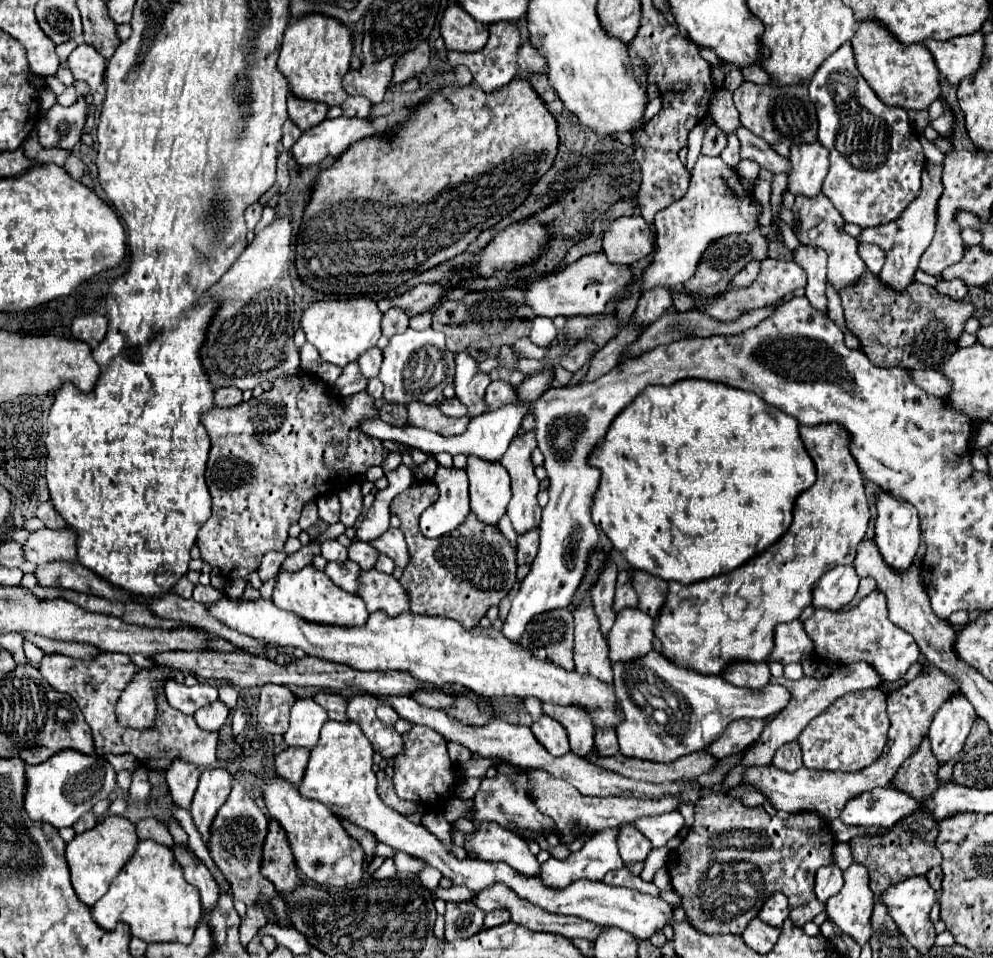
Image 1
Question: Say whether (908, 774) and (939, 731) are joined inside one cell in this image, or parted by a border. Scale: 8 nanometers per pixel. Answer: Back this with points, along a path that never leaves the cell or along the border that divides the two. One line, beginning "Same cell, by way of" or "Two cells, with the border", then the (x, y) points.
Two cells, with the border (927, 737), (930, 741), (931, 749), (933, 750), (934, 756), (936, 757), (939, 767)

